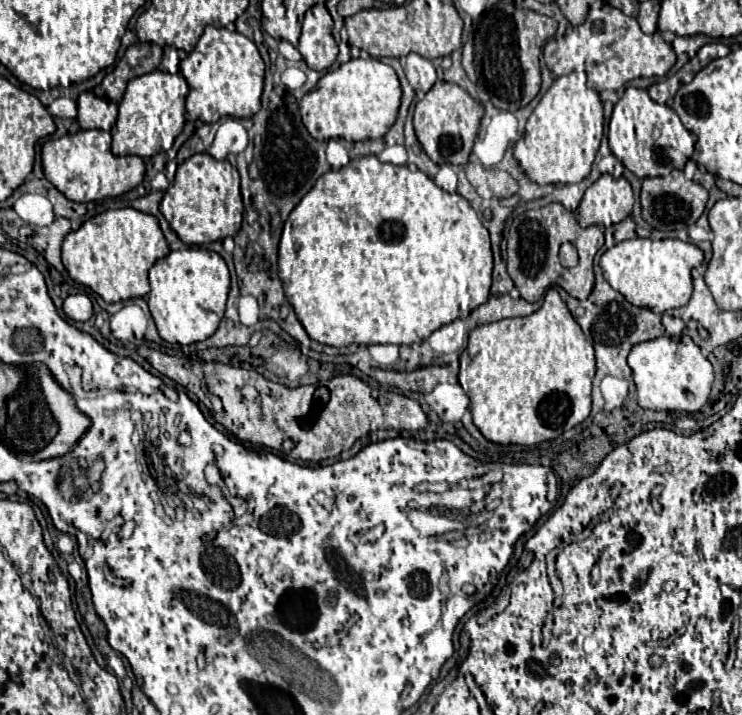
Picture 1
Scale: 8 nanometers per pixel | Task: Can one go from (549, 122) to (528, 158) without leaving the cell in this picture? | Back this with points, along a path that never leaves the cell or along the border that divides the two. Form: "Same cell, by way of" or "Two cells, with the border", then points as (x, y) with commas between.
Same cell, by way of (549, 142)

